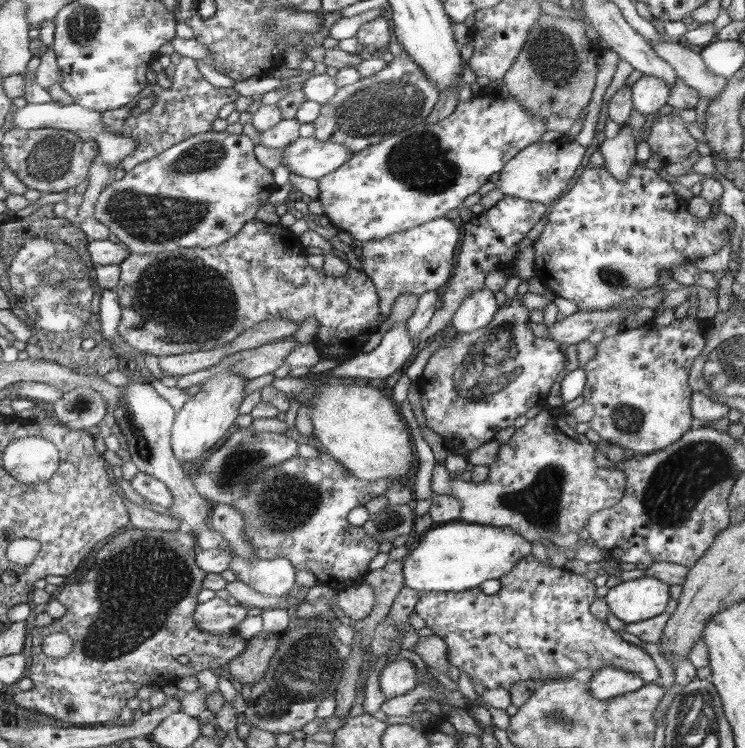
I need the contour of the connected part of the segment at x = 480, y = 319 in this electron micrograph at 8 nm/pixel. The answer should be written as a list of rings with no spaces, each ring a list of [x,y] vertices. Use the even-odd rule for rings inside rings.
[[[483,288],[480,292],[470,295],[463,302],[459,310],[455,312],[451,326],[456,328],[456,334],[473,332],[486,326],[494,318],[495,312],[498,309],[498,302],[496,301],[496,297],[494,297],[494,293],[487,288]]]

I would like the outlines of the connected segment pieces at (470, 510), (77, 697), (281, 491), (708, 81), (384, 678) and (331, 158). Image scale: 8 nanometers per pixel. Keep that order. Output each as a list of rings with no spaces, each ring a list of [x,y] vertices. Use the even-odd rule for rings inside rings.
[[[563,407],[544,408],[529,418],[524,426],[517,428],[513,437],[501,445],[499,459],[488,465],[489,475],[484,482],[476,485],[473,481],[464,481],[460,476],[452,481],[445,465],[436,463],[432,471],[431,490],[436,494],[455,496],[460,501],[460,521],[512,529],[522,539],[534,544],[539,539],[551,540],[556,534],[579,533],[586,529],[592,514],[615,506],[624,496],[627,476],[620,469],[601,467],[596,462],[596,454],[596,444],[592,444],[586,435],[578,434],[568,426],[566,436],[566,414]]]
[[[184,527],[176,529],[174,531],[160,531],[160,530],[143,530],[138,528],[128,528],[124,530],[122,534],[118,534],[115,538],[112,538],[100,551],[96,553],[94,564],[86,576],[84,576],[78,584],[67,582],[62,585],[54,598],[59,602],[62,602],[66,606],[66,615],[53,624],[48,626],[36,626],[31,632],[28,632],[28,646],[26,646],[26,677],[34,681],[34,688],[32,690],[17,691],[14,694],[14,702],[20,706],[20,708],[33,709],[39,712],[40,717],[45,717],[51,723],[59,725],[69,726],[98,726],[106,725],[106,722],[112,722],[112,720],[118,720],[120,718],[120,710],[126,706],[126,702],[136,696],[138,690],[142,688],[142,685],[154,685],[156,688],[162,688],[169,685],[169,682],[178,680],[178,678],[186,675],[196,675],[198,672],[210,669],[212,671],[218,671],[220,667],[228,665],[228,663],[247,649],[247,642],[238,633],[230,632],[229,634],[210,634],[199,630],[196,627],[195,613],[198,602],[196,602],[196,596],[198,592],[202,590],[202,580],[207,578],[207,573],[200,566],[196,565],[195,557],[197,553],[194,552],[194,537],[192,534],[184,534]],[[56,632],[68,633],[72,640],[74,640],[74,648],[72,652],[64,658],[52,658],[47,654],[44,654],[41,644],[43,638]]]
[[[321,452],[316,458],[292,457],[288,460],[269,466],[258,473],[247,486],[242,498],[231,505],[244,517],[244,535],[248,543],[254,547],[256,557],[261,560],[284,558],[297,571],[308,571],[316,583],[325,585],[338,592],[355,585],[364,584],[364,577],[372,572],[372,560],[380,556],[380,542],[368,536],[361,527],[354,527],[346,522],[346,516],[356,506],[365,505],[375,496],[385,494],[385,490],[394,480],[385,478],[376,482],[366,482],[349,472],[328,452]]]
[[[658,41],[653,44],[660,59],[674,68],[680,80],[694,88],[699,96],[708,99],[708,104],[718,100],[720,92],[726,88],[729,80],[718,76],[706,68],[699,49],[685,48],[680,43]]]
[[[399,657],[387,664],[380,676],[380,689],[387,698],[406,694],[417,686],[416,668],[409,659]]]
[[[299,137],[292,145],[285,146],[282,150],[284,166],[294,174],[312,180],[330,175],[348,163],[355,154],[346,145],[328,143],[313,137]]]

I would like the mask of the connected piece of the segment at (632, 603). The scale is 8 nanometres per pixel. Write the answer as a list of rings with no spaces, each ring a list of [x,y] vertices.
[[[656,577],[628,580],[609,589],[605,597],[608,608],[614,617],[623,620],[625,624],[663,614],[670,600],[668,584]]]

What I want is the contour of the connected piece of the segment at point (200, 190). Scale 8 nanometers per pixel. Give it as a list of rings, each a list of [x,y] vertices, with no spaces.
[[[204,132],[200,135],[190,137],[190,139],[182,141],[182,143],[172,145],[166,151],[161,152],[158,156],[152,157],[146,162],[138,164],[130,172],[126,173],[121,179],[115,178],[112,184],[105,188],[100,194],[96,206],[94,206],[93,217],[104,223],[109,231],[118,237],[119,242],[123,242],[130,253],[146,255],[159,254],[159,252],[172,251],[177,248],[210,248],[218,246],[233,236],[239,234],[243,227],[251,220],[256,220],[258,210],[269,204],[272,196],[276,196],[276,189],[280,188],[274,180],[274,171],[268,170],[259,159],[255,156],[254,142],[244,134],[231,134],[224,132]]]

